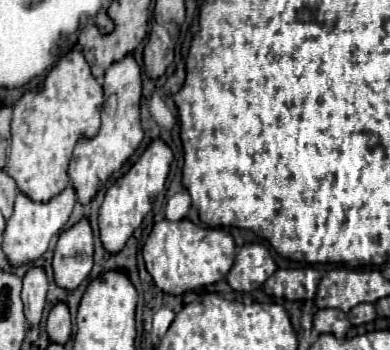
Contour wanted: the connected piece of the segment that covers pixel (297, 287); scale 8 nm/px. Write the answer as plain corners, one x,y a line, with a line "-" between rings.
278,269
276,275
270,275
264,283
264,291
274,299
304,299
304,269

